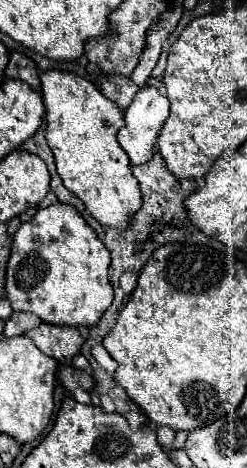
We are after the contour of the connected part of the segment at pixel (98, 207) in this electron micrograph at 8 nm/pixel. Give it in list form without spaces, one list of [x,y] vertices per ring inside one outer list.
[[[48,69],[48,71],[40,73],[40,81],[42,81],[42,99],[46,105],[46,141],[54,153],[58,175],[60,175],[64,187],[68,191],[72,191],[74,195],[78,195],[86,203],[86,207],[88,207],[90,215],[94,215],[94,219],[98,219],[100,223],[106,223],[110,227],[124,229],[128,225],[130,217],[140,209],[142,201],[140,201],[138,183],[130,171],[130,161],[128,161],[124,149],[116,141],[116,133],[124,121],[122,109],[114,101],[104,97],[96,89],[94,83],[86,81],[84,77],[78,77],[76,73]]]

